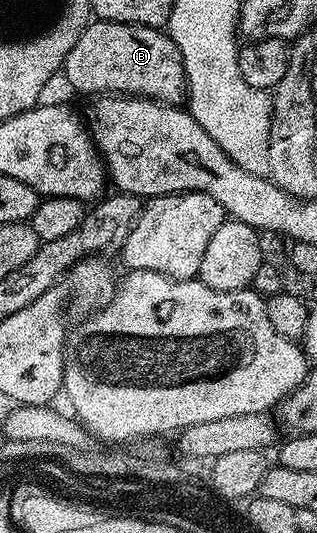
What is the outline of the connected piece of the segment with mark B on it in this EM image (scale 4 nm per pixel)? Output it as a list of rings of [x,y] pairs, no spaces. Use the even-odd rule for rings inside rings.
[[[93,20],[70,47],[62,77],[80,93],[92,95],[139,95],[165,103],[180,103],[186,97],[184,60],[167,32],[145,25]]]

